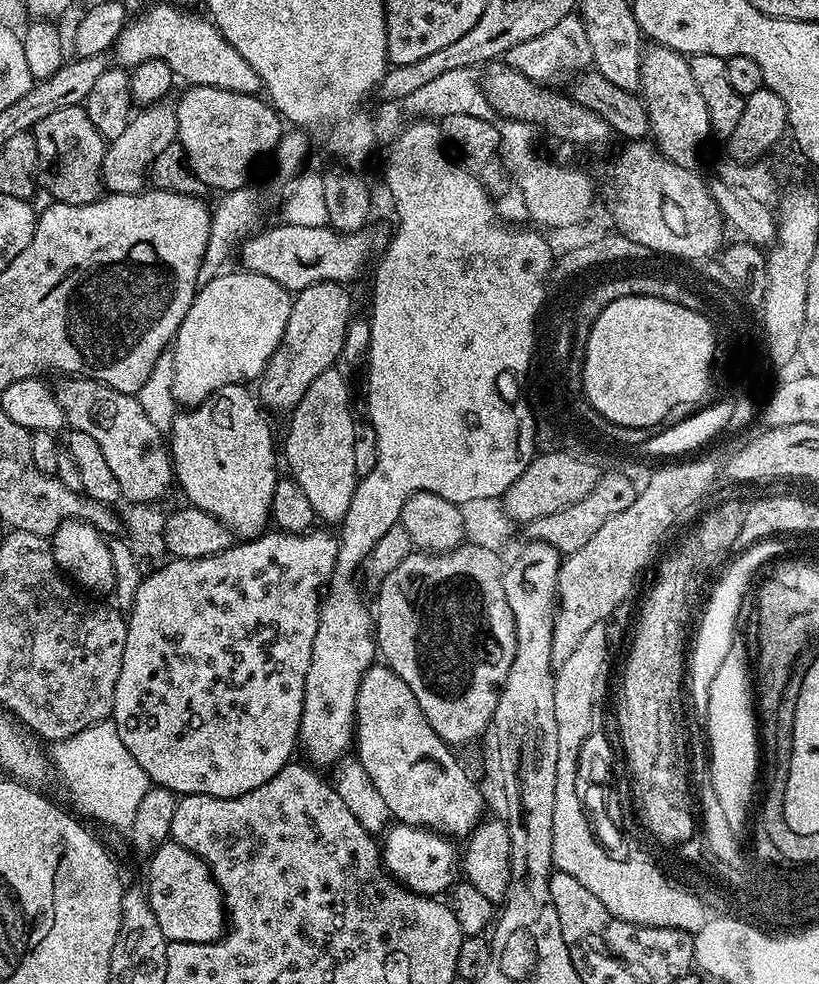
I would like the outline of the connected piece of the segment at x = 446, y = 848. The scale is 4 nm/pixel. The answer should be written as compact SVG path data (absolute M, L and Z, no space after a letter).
M396 822L383 833L382 863L388 875L411 892L439 897L447 893L458 880L458 850L456 854L452 844L455 843L449 837L430 828L415 828Z

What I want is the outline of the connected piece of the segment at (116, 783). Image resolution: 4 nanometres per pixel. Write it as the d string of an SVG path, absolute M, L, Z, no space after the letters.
M111 718L100 720L72 737L55 741L51 748L51 767L55 775L56 772L60 775L60 780L72 799L71 807L81 817L89 816L100 824L128 830L134 822L134 814L137 813L142 798L149 790L150 781L146 770L134 762L130 750L126 750L122 738L118 738L116 723Z

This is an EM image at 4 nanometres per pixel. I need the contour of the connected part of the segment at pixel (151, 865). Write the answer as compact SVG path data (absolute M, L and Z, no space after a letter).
M165 842L158 846L156 852L147 857L148 865L144 868L142 885L148 896L150 909L162 928L162 934L169 942L214 942L219 940L226 931L226 909L224 895L208 869L208 864L198 858L190 850L186 850L175 842Z

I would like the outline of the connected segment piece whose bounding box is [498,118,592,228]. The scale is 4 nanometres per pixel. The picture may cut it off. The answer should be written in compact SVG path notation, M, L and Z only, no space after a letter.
M504 118L499 121L498 127L502 141L504 166L508 169L509 176L512 177L515 191L520 191L520 200L524 203L529 218L545 224L548 228L572 228L575 224L582 223L592 208L592 184L588 181L587 174L579 172L576 168L563 168L560 164L551 164L546 157L539 156L536 153L536 136L532 133L535 132L533 125L520 120Z

